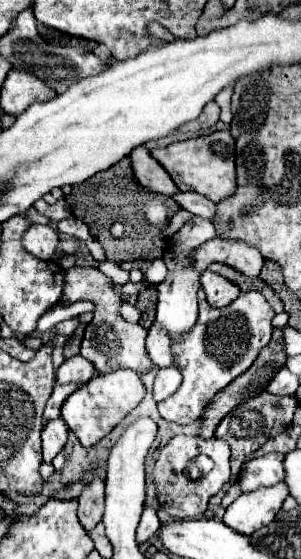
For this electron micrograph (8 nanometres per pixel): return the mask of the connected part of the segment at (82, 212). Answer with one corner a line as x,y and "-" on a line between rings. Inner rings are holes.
127,157
121,159
119,163
115,163
113,167
105,169
105,171
99,171
97,175
93,175
93,179
87,179
85,183
73,185
73,193
69,197
65,197
65,201
69,203
73,215
89,227
93,239
97,239
103,245
107,257
115,263
133,261
137,257
143,257
143,259
163,257
163,253
167,249
167,241
161,237
161,229
153,227
145,219
145,205
161,203
161,205
167,207
167,213
179,211
179,205
171,197
151,193
149,189
145,189
137,183
-
113,223
123,223
123,227
125,227
125,237
123,239
113,239
111,237
109,231
111,231

